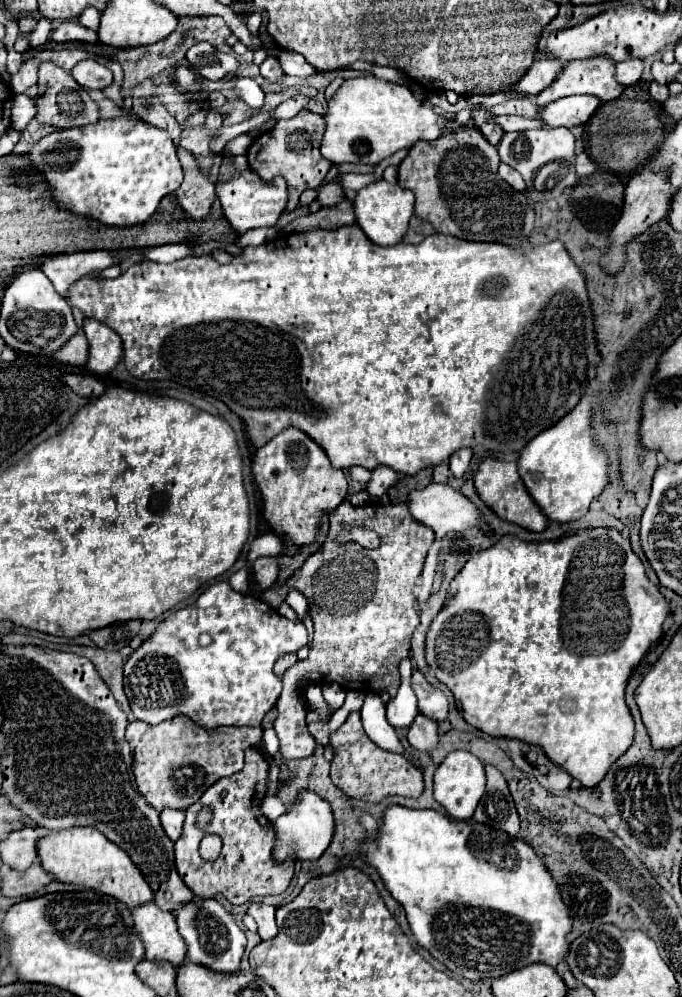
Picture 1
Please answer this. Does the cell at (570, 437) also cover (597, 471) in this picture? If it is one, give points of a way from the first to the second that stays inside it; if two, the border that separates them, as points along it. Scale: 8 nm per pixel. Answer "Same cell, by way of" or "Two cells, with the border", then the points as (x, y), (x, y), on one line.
Same cell, by way of (584, 451)

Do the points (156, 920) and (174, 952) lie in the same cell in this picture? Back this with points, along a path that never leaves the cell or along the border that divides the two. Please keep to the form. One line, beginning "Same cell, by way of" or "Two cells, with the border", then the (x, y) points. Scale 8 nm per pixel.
Same cell, by way of (163, 938)

